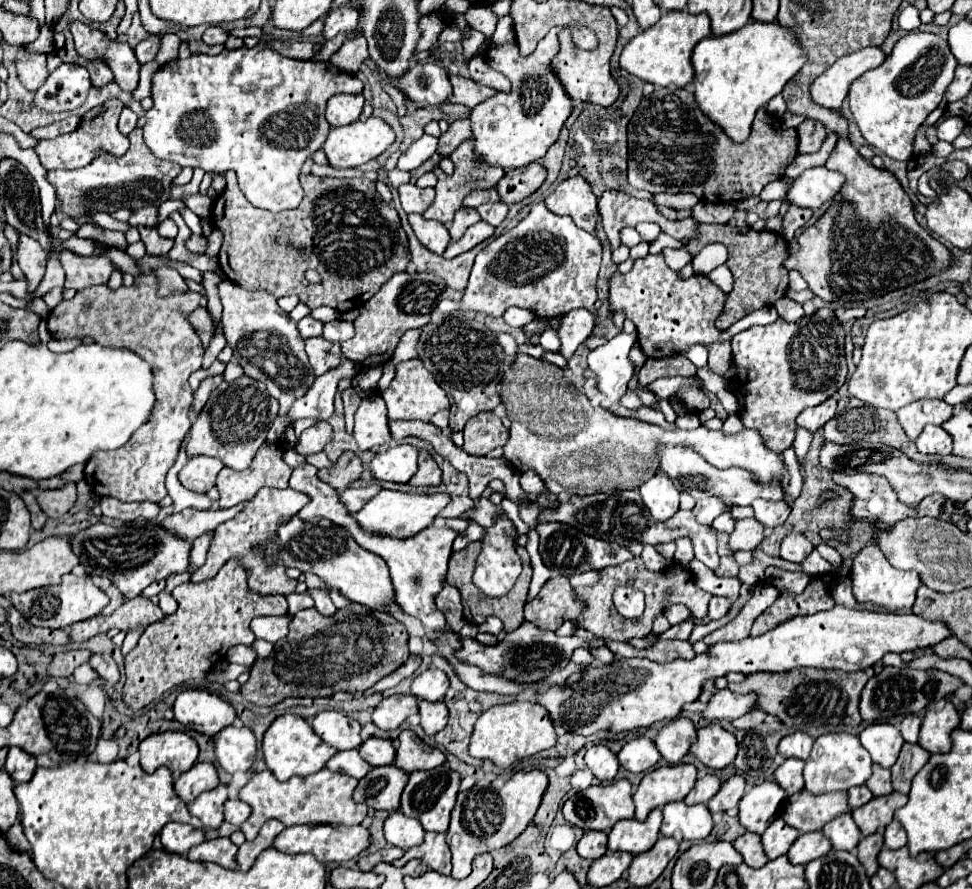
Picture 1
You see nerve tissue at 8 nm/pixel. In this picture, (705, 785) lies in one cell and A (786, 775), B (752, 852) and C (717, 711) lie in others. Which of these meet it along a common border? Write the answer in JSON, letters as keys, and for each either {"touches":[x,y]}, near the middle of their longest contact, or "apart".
{"A":"apart","B":"apart","C":"apart"}

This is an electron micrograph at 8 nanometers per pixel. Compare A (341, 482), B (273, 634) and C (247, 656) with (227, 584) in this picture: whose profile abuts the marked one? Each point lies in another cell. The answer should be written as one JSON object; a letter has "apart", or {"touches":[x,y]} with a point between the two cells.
{"A":"apart","B":{"touches":[263,616]},"C":{"touches":[234,646]}}

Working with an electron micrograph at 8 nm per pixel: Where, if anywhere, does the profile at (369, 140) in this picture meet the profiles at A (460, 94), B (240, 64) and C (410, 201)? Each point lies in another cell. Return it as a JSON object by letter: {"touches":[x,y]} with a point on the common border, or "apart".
{"A":"apart","B":{"touches":[326,138]},"C":"apart"}

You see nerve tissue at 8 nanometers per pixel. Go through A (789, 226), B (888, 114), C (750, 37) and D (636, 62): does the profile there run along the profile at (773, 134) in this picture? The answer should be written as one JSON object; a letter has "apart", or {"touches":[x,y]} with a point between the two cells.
{"A":"apart","B":"apart","C":{"touches":[719,125]},"D":{"touches":[673,88]}}

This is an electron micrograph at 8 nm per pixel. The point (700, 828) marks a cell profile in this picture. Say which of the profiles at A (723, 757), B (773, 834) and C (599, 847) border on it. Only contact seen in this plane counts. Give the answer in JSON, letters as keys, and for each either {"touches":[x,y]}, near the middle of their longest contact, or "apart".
{"A":"apart","B":"apart","C":"apart"}

